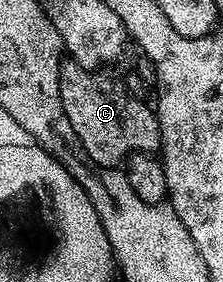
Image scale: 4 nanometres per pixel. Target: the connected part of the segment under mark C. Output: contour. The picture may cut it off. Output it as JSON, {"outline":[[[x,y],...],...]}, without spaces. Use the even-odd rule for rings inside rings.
{"outline":[[[68,62],[65,69],[59,72],[59,84],[61,85],[61,101],[63,110],[69,117],[69,125],[72,133],[79,138],[82,154],[92,164],[103,169],[114,168],[114,163],[122,164],[124,160],[136,153],[155,153],[160,150],[159,117],[154,110],[146,107],[144,100],[133,95],[117,78],[110,79],[98,70],[86,71],[81,65]]]}

